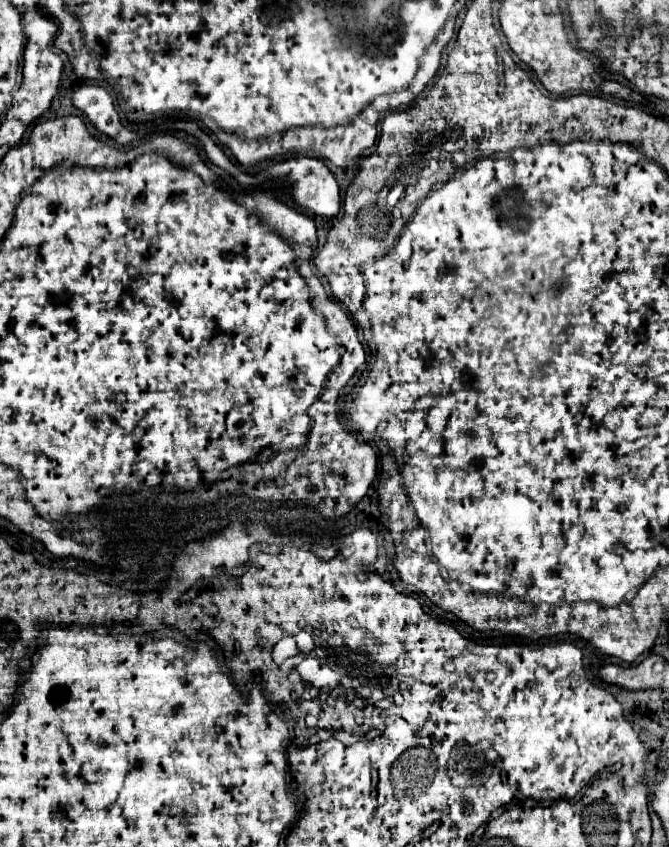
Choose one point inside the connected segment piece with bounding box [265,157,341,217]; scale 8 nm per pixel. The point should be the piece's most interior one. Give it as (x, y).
(314, 188)

